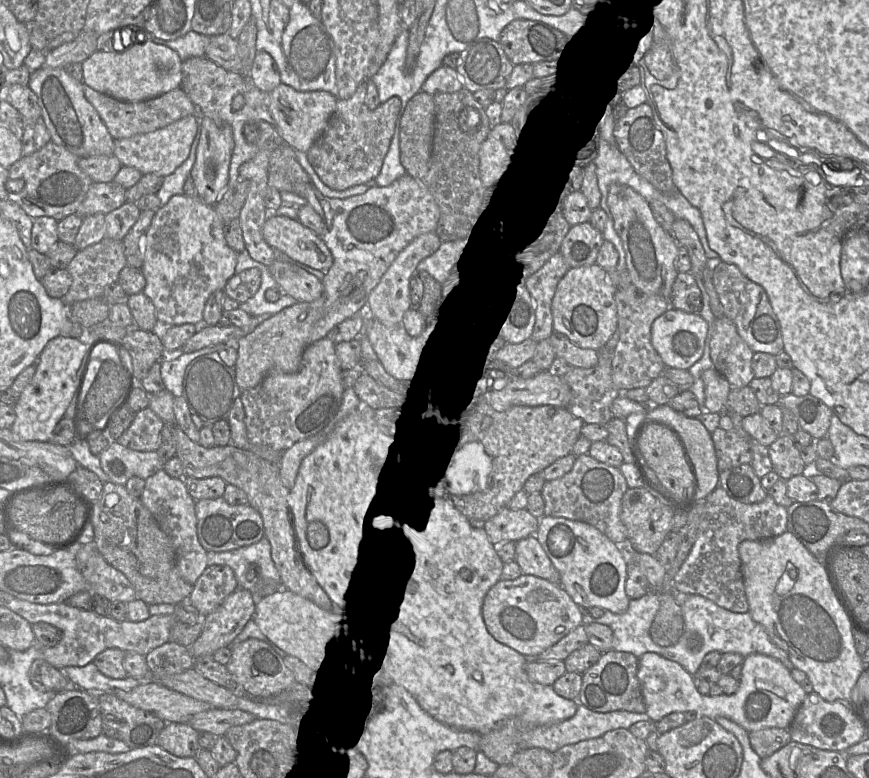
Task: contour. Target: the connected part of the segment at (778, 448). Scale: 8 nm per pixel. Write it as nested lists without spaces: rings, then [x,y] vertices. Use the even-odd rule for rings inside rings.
[[[779,435],[768,447],[768,453],[773,471],[783,480],[803,474],[806,468],[799,450],[795,447],[789,435]]]

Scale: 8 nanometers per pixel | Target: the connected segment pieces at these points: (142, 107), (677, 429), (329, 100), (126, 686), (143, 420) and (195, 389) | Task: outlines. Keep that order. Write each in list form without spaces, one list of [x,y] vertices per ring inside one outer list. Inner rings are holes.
[[[84,83],[83,90],[86,99],[98,112],[108,132],[115,140],[156,131],[189,115],[196,116],[196,112],[198,111],[182,88],[140,102],[123,102],[117,100],[95,91]]]
[[[668,404],[649,405],[646,418],[667,425],[671,432],[681,439],[697,477],[698,486],[695,496],[697,500],[705,499],[719,486],[717,456],[711,433],[697,418],[686,417],[673,410]]]
[[[280,83],[269,93],[269,109],[284,143],[295,151],[307,153],[325,131],[329,119],[335,112],[338,98],[327,91],[300,92]]]
[[[93,662],[83,667],[69,666],[59,670],[77,687],[91,693],[106,693],[115,689],[130,691],[141,683],[128,675],[124,679],[109,678]]]
[[[149,407],[137,412],[129,428],[118,442],[131,450],[151,452],[158,450],[164,422]]]
[[[219,353],[202,355],[187,367],[183,379],[183,398],[191,415],[198,416],[203,425],[214,425],[219,421],[227,421],[234,401],[241,390],[236,383],[234,367],[227,366]]]

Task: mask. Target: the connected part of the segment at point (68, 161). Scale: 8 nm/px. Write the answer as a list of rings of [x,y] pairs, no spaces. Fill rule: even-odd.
[[[49,141],[38,151],[21,157],[8,168],[8,199],[18,204],[33,219],[47,216],[59,221],[76,213],[93,183],[79,168],[78,159],[64,147]]]

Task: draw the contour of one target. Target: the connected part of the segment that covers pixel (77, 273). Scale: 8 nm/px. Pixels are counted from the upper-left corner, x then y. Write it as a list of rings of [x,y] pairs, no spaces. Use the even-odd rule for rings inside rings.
[[[105,237],[99,243],[78,251],[67,267],[67,271],[72,277],[72,284],[62,298],[63,303],[70,307],[79,301],[101,298],[104,289],[118,281],[120,271],[125,266],[127,266],[127,260],[124,255],[124,244],[122,241]]]

